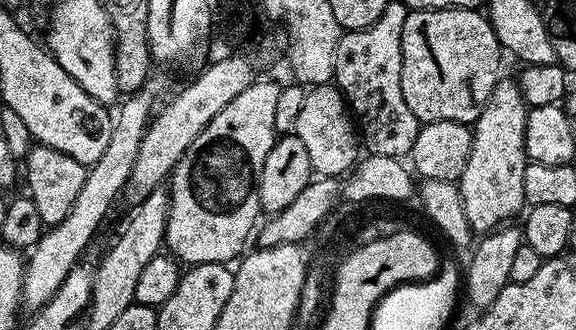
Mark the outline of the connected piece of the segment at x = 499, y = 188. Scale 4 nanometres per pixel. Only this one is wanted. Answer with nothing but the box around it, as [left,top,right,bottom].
[459,80,529,235]

